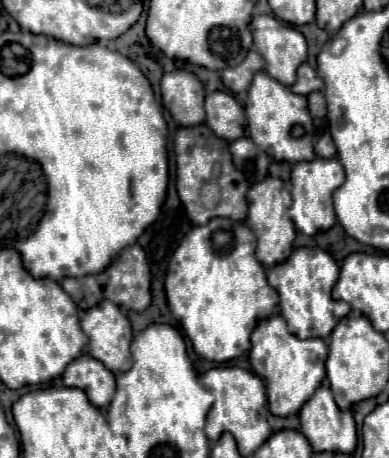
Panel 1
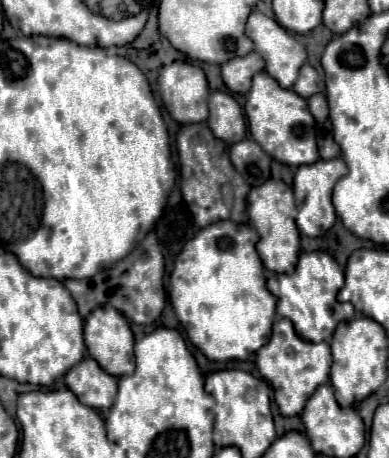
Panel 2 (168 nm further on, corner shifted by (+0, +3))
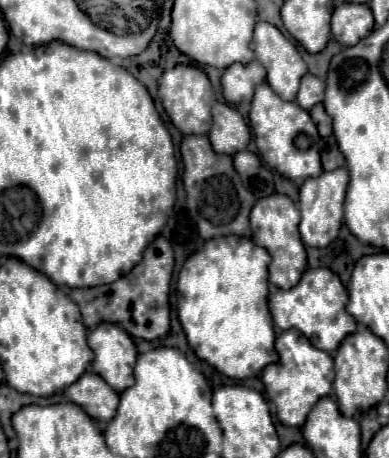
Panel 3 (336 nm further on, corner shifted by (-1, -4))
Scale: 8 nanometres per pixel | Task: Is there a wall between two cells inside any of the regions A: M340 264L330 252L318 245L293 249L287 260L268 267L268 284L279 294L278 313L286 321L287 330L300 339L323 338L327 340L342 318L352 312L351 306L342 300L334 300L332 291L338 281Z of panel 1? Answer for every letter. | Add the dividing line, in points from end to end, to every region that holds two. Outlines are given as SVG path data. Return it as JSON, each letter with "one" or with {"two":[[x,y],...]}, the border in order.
{"A":"one"}

